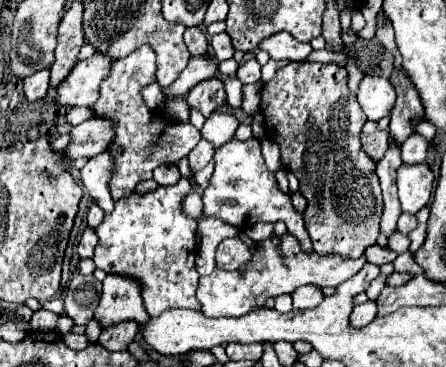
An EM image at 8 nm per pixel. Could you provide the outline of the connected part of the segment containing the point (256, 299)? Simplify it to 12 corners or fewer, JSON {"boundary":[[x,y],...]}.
{"boundary":[[256,243],[242,271],[200,279],[208,317],[242,317],[302,285],[338,287],[366,257]]}

